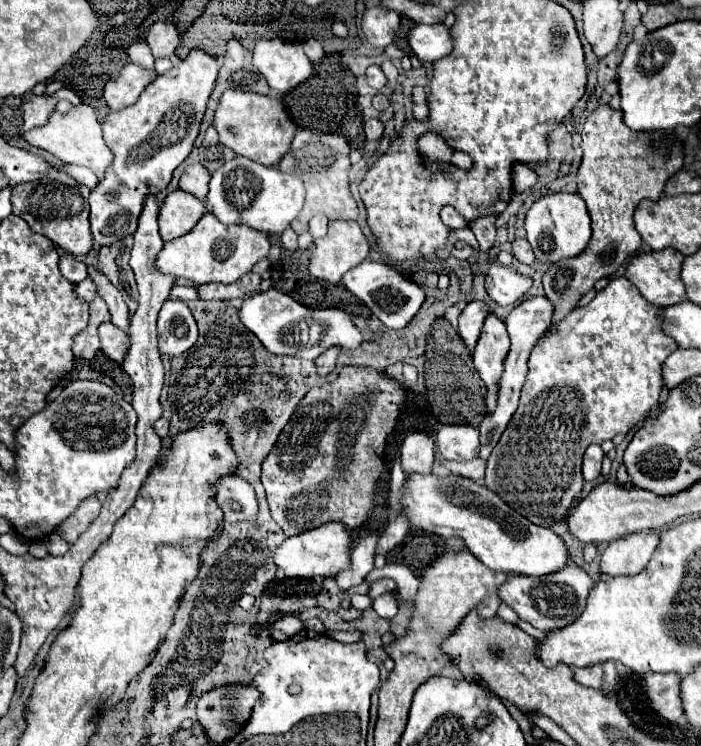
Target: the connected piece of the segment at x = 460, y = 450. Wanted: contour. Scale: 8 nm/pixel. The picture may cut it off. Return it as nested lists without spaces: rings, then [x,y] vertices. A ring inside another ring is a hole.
[[[442,425],[436,433],[436,451],[444,459],[474,459],[478,429],[470,425]]]

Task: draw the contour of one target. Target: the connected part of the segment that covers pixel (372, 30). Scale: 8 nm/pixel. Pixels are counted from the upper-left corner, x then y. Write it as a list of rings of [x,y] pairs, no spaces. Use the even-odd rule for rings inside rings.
[[[368,5],[362,15],[362,31],[374,47],[388,47],[400,27],[400,15],[382,5]]]

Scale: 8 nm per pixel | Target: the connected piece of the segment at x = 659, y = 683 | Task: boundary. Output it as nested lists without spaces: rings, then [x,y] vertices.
[[[650,673],[644,677],[644,693],[648,707],[666,723],[676,725],[682,717],[680,705],[680,675],[676,673]]]

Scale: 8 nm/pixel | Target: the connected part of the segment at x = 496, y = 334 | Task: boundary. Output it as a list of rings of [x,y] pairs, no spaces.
[[[490,313],[488,319],[484,321],[480,339],[472,353],[474,367],[486,385],[487,414],[492,413],[492,409],[496,407],[498,385],[504,373],[504,359],[508,351],[510,351],[510,339],[506,333],[506,325],[500,319],[496,319],[496,315]]]

